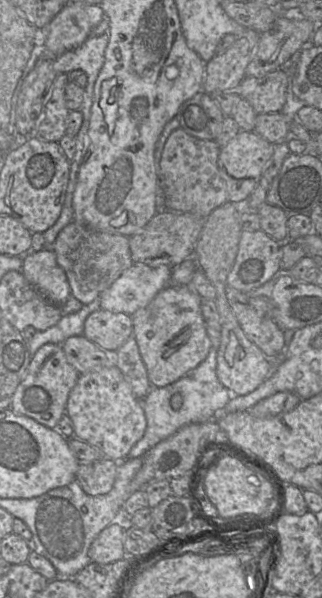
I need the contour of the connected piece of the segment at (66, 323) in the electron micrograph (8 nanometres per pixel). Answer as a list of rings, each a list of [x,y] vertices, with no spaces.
[[[97,298],[90,304],[84,305],[78,312],[63,314],[54,326],[37,331],[31,340],[27,340],[32,357],[41,346],[47,343],[62,345],[71,336],[83,335],[86,318],[99,308],[100,299]]]

